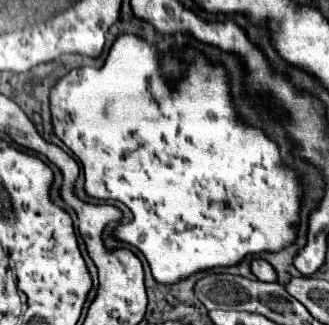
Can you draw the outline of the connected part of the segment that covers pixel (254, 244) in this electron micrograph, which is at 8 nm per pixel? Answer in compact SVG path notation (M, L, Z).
M120 34L116 38L116 42L112 44L110 54L108 54L106 62L102 64L102 68L72 70L70 74L66 74L62 80L56 82L56 86L52 88L52 94L50 94L54 132L80 158L80 162L84 166L84 174L86 174L86 192L92 198L124 202L132 210L134 220L130 224L118 226L114 230L114 236L122 242L136 246L146 256L156 282L162 282L162 284L174 284L180 278L186 278L186 276L190 276L198 270L208 270L208 268L216 268L216 266L234 266L240 260L244 260L246 256L260 254L260 252L266 252L266 250L268 252L282 250L284 246L288 246L296 238L300 192L302 192L302 188L296 180L296 174L290 168L282 166L278 146L272 140L268 140L262 130L248 126L244 122L238 122L234 108L232 108L232 96L230 96L230 90L228 90L224 70L210 66L194 50L182 52L182 58L186 58L186 62L190 62L188 76L178 86L172 88L172 86L166 84L164 76L158 70L156 52L152 52L152 48L144 40L140 40L132 34Z

